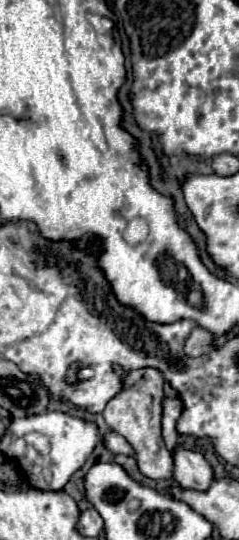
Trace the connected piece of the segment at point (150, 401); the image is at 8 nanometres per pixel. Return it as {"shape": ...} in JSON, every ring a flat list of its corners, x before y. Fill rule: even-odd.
{"shape":[[137,368,137,370,121,370,123,386,119,394,115,394,105,410,103,418,117,434,125,436,127,442,135,450,135,458,139,462,139,470,155,480,171,478,171,452,167,450,161,438,161,400,163,400,163,372,157,368]]}

